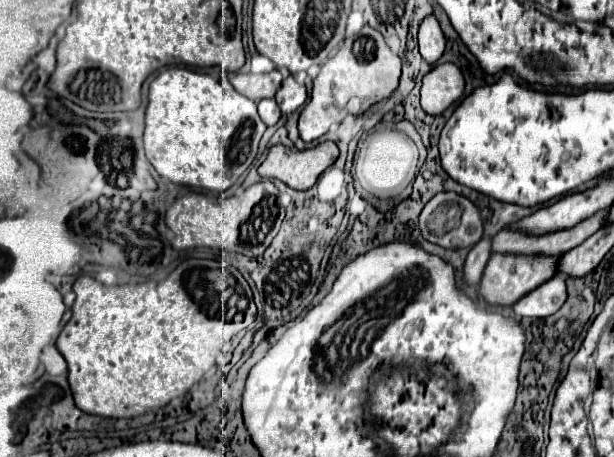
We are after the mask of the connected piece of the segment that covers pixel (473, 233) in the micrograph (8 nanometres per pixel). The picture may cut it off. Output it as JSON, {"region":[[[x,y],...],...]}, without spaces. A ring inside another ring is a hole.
{"region":[[[440,192],[424,206],[420,214],[420,230],[428,242],[438,244],[442,248],[468,248],[482,238],[484,226],[480,212],[472,200],[456,192]]]}

